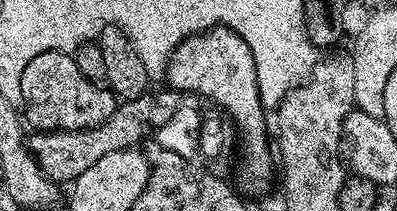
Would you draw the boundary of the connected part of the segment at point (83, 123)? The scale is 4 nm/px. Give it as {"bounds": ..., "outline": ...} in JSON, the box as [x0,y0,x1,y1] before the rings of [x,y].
{"bounds":[20,52,116,132],"outline":[[[68,52],[36,54],[36,58],[24,66],[20,94],[21,107],[29,127],[40,132],[80,131],[98,127],[112,115],[116,107],[116,97],[109,87],[86,78],[73,55]]]}

